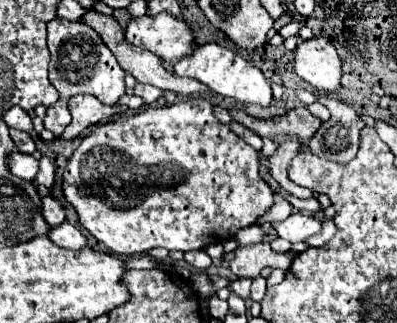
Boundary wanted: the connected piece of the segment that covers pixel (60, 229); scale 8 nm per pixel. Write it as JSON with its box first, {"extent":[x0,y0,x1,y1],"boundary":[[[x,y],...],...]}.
{"extent":[48,222,86,248],"boundary":[[[62,222],[60,226],[50,228],[48,238],[62,248],[84,248],[86,246],[86,238],[80,234],[78,228],[74,228],[70,222]]]}

